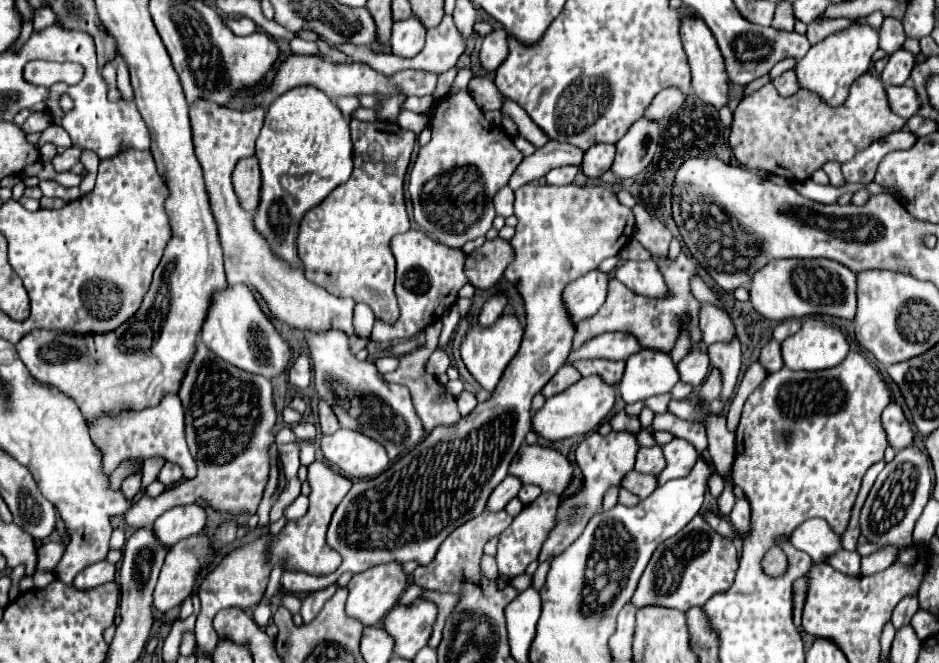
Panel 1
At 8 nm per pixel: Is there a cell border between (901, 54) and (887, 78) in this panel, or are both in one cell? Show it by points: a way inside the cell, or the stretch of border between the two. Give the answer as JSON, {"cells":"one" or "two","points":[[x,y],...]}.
{"cells":"one","points":[[892,66]]}

